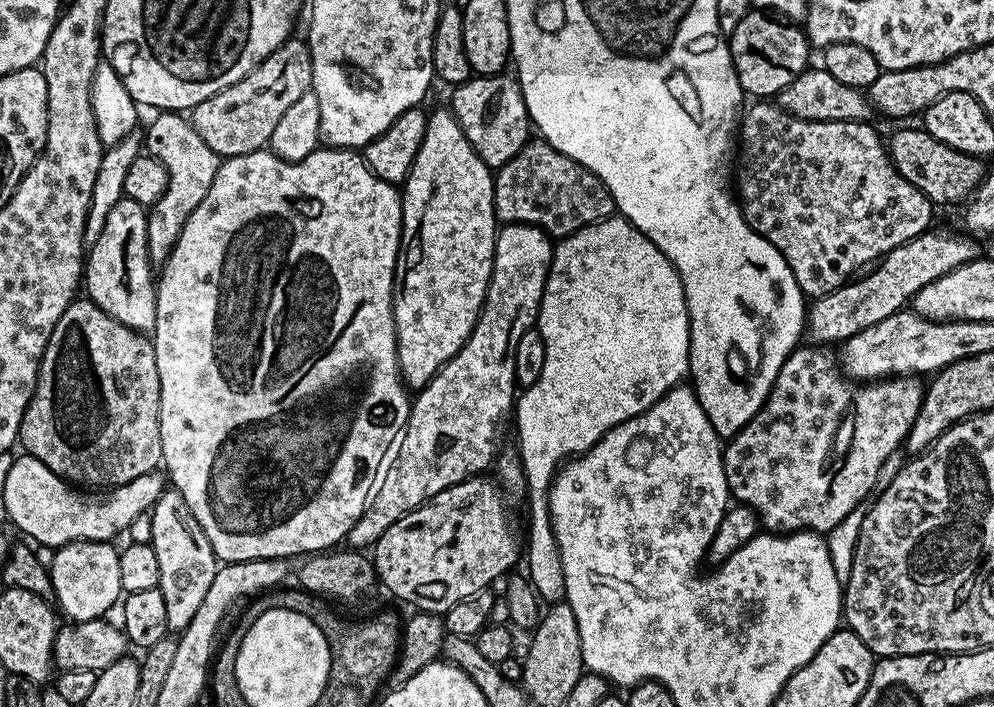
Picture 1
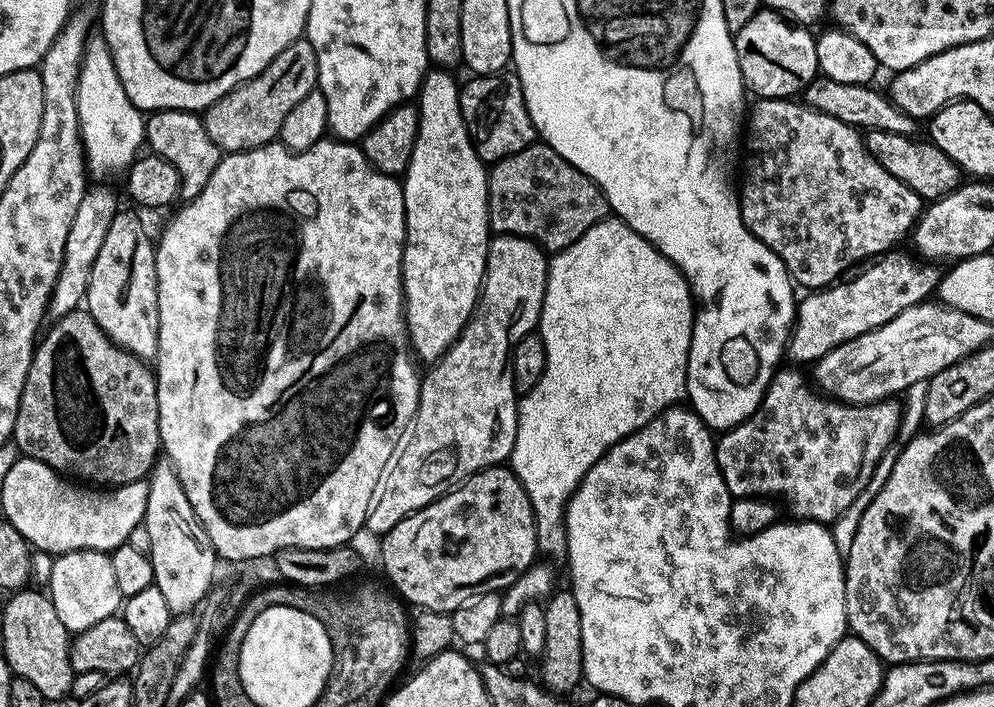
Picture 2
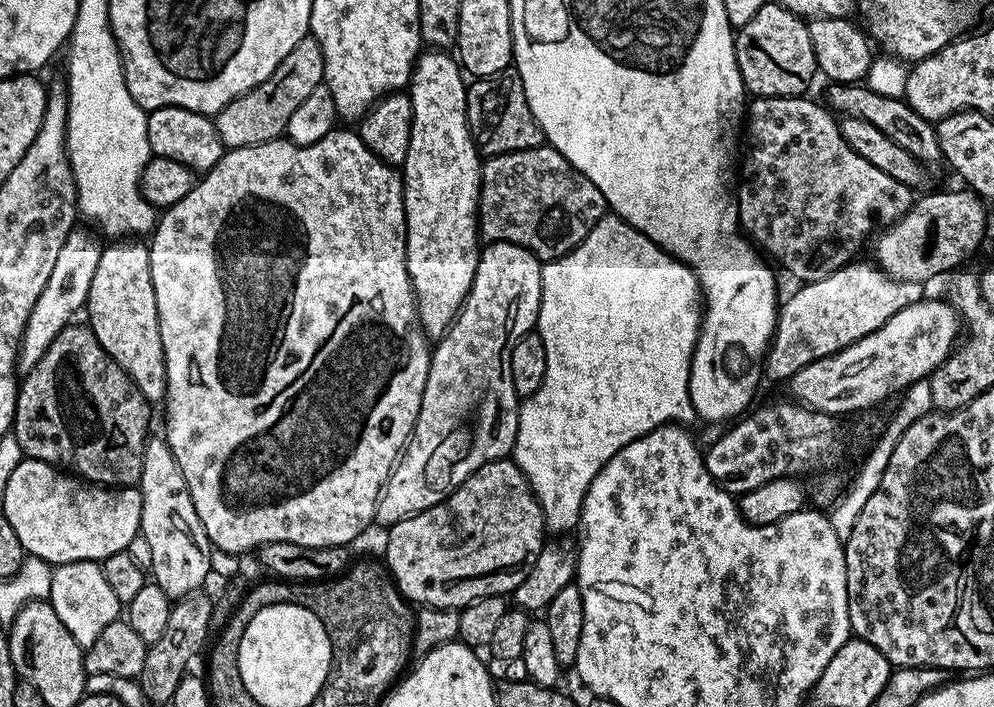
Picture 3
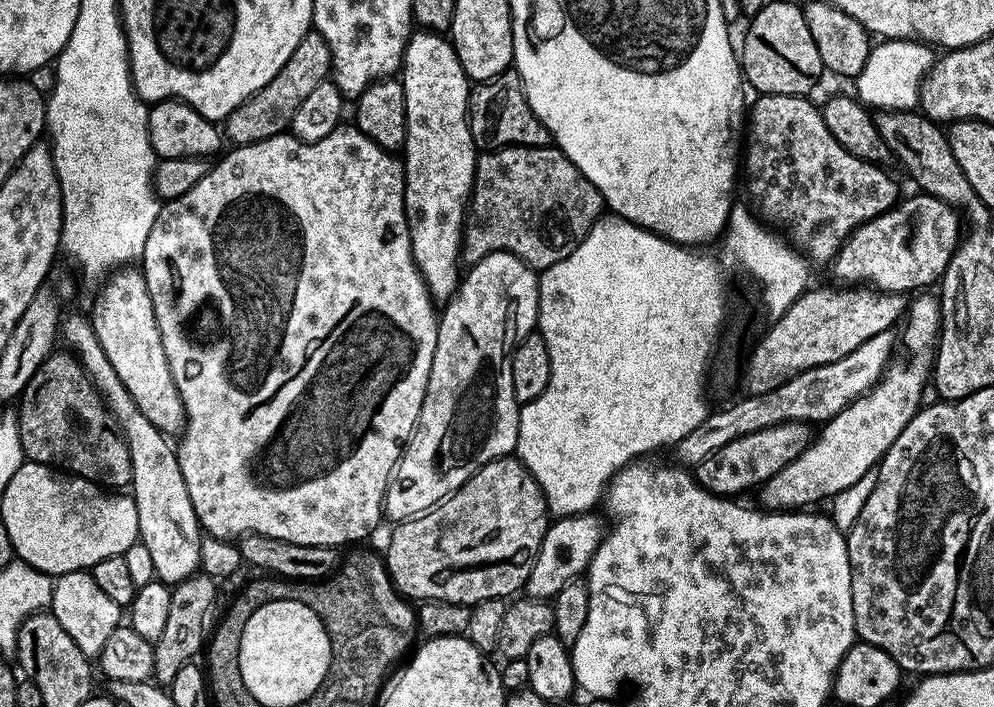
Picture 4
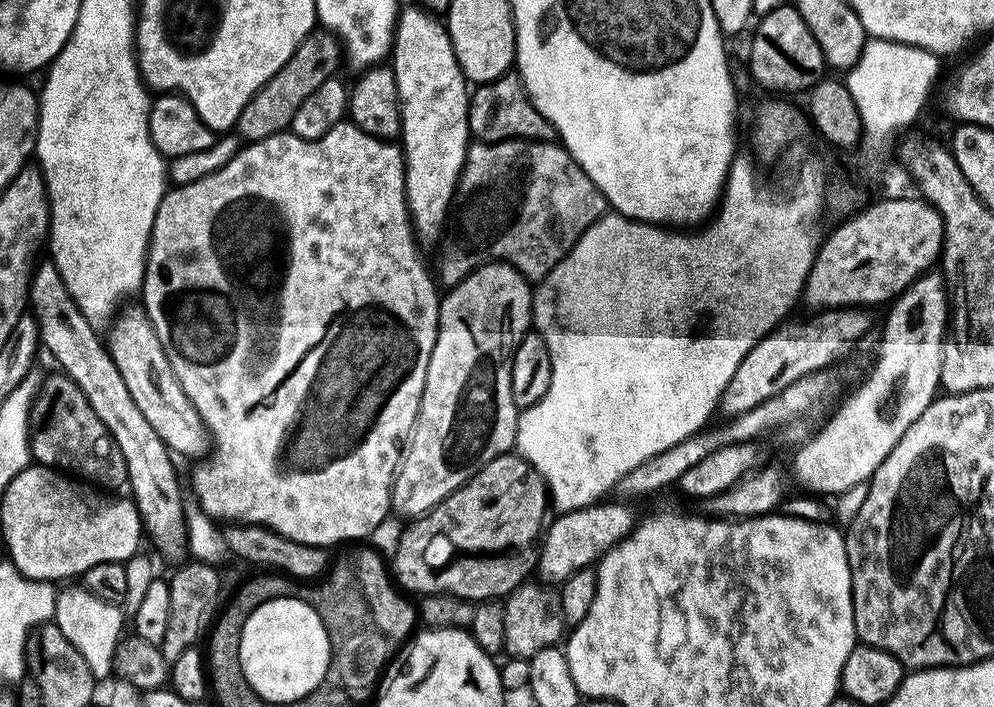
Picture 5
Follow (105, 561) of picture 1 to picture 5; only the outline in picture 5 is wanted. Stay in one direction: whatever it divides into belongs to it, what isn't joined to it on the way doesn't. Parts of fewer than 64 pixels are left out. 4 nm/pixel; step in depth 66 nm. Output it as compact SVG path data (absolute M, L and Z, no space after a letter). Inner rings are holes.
M83 586L77 588L61 587L56 594L56 614L54 622L62 634L66 634L70 646L86 658L86 666L90 666L93 677L103 682L108 675L113 675L116 663L116 648L126 632L126 616L121 605L102 602L90 590Z

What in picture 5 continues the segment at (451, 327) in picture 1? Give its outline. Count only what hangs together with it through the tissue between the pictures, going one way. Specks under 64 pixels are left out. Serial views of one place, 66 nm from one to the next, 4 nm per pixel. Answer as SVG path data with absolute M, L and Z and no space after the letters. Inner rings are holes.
M401 7L396 17L396 37L392 43L390 66L398 82L402 126L399 139L404 153L404 197L408 199L408 214L412 217L414 235L421 245L441 243L450 220L452 200L466 162L470 143L468 130L468 101L470 84L464 79L464 71L458 66L454 46L448 37L443 19L419 7Z

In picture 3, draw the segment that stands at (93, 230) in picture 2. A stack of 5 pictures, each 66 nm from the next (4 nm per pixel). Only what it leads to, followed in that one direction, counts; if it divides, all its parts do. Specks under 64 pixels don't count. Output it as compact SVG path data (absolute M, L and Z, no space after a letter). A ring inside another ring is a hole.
M83 226L73 228L71 234L62 242L62 251L54 261L54 271L46 282L46 290L38 294L38 302L30 312L26 330L20 339L20 352L16 355L16 367L21 373L28 373L33 366L50 350L50 342L85 311L90 285L94 283L94 274L98 271L98 258L102 251L99 244Z

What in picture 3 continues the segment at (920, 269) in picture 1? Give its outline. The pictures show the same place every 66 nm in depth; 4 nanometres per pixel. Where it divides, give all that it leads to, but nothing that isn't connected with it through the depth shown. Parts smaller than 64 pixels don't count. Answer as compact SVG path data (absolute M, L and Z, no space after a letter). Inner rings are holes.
M853 262L839 268L821 280L809 280L799 285L800 289L781 303L776 317L776 333L768 345L768 355L764 358L767 379L791 381L802 366L818 362L830 354L838 354L846 346L874 334L898 310L914 306L922 298L921 285L914 280L896 280L887 276L875 263Z

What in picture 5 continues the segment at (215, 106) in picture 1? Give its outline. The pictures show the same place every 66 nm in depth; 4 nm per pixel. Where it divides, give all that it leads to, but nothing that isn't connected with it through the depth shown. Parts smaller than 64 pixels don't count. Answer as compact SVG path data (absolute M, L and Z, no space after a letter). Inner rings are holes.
M327 30L312 31L288 59L286 66L282 66L282 70L278 70L278 74L274 74L274 78L270 78L270 82L263 84L254 98L246 102L235 127L241 141L265 140L279 132L289 131L294 114L298 114L298 106L302 106L302 102L306 102L306 98L310 98L322 82L337 75L336 67L339 64L342 64L339 40Z

